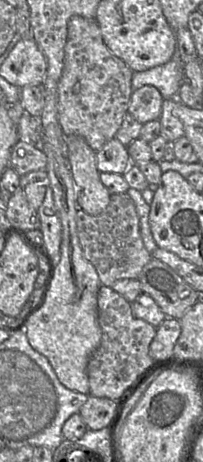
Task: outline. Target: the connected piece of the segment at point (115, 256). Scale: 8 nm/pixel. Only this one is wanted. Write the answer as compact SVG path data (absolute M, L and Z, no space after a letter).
M127 193L112 194L104 212L97 216L78 209L76 222L84 255L95 267L102 285L111 287L119 279L137 279L143 267L153 259L142 241L136 208Z

